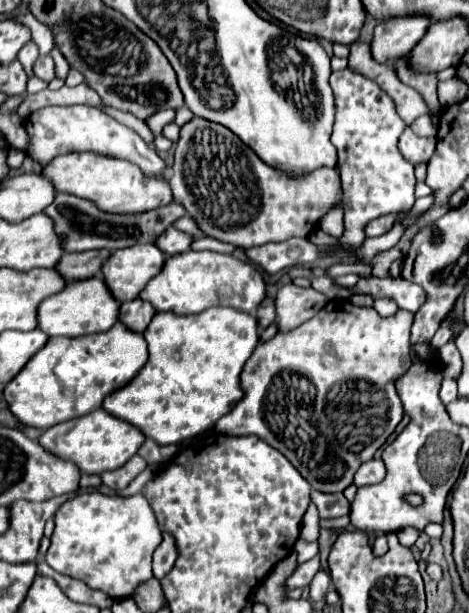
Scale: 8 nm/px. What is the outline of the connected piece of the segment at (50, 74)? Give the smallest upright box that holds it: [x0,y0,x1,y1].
[34,55,56,81]

